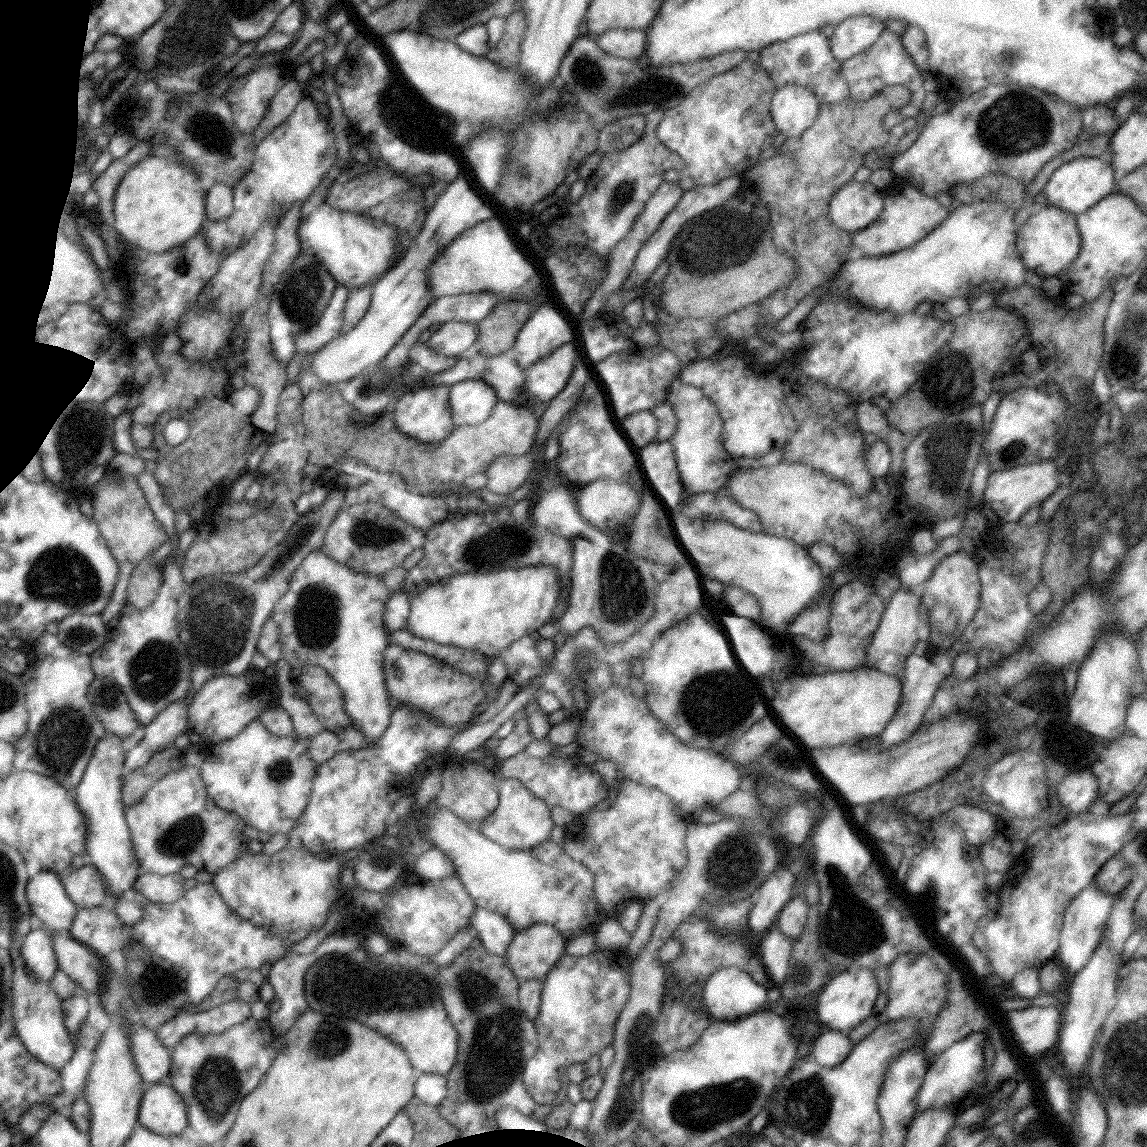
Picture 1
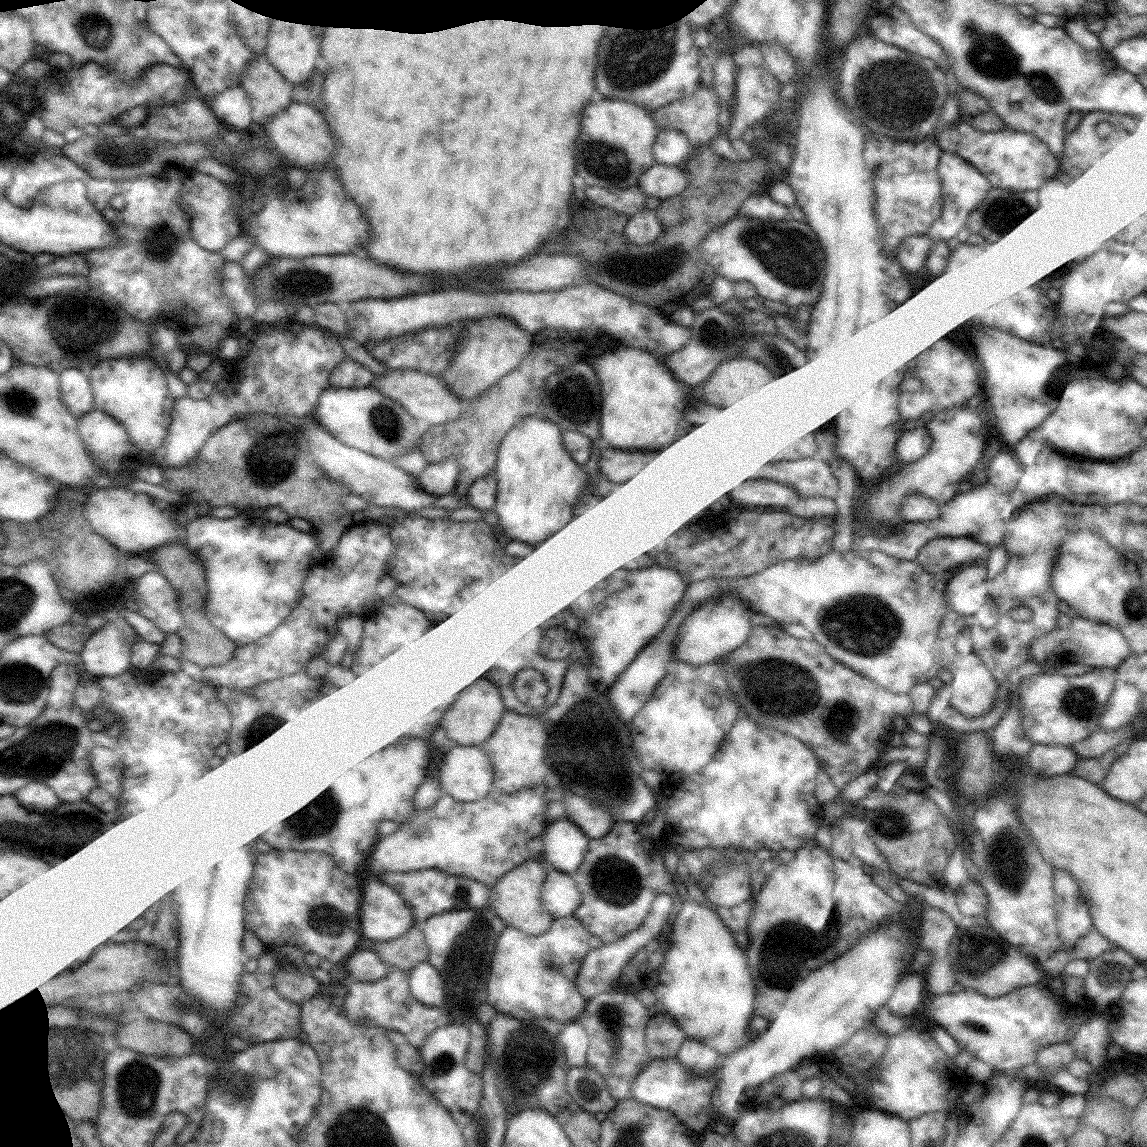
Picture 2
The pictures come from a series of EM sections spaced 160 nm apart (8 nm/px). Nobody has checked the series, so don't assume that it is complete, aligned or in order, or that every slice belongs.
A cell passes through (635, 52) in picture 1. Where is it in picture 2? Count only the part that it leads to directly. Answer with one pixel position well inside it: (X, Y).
(36, 795)

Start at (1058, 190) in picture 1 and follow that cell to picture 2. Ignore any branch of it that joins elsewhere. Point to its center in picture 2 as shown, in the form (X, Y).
(77, 393)

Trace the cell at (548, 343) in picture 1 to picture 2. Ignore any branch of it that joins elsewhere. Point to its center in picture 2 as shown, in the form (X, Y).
(384, 913)

